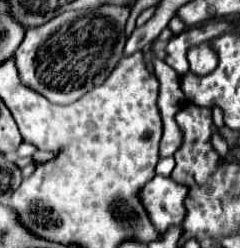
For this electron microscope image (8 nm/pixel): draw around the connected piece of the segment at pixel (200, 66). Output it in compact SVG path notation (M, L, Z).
M201 43L201 45L197 45L197 47L191 47L187 57L189 57L191 71L193 71L197 77L209 75L209 73L217 67L217 55L215 55L215 51L211 49L209 43Z

